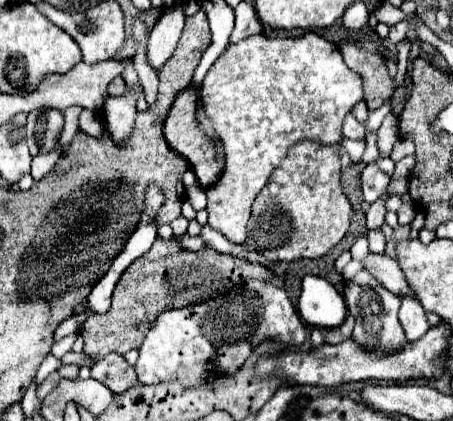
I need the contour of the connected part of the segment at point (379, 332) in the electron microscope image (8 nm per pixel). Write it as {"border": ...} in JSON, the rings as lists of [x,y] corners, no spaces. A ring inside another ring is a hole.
{"border":[[[367,287],[365,291],[343,291],[347,309],[355,317],[355,329],[353,329],[353,341],[369,351],[381,351],[381,353],[399,353],[407,339],[403,335],[401,323],[397,319],[401,299],[397,295],[391,295],[391,291],[383,287]]]}

